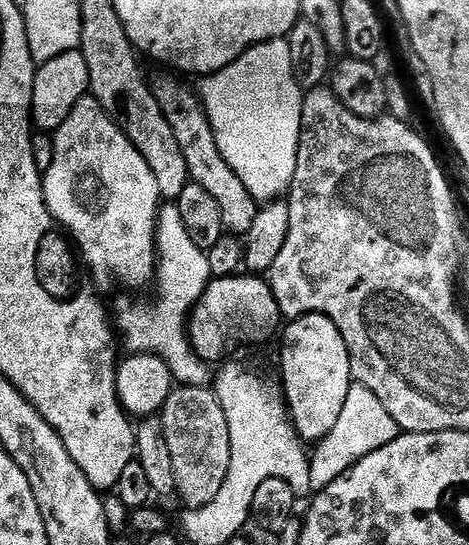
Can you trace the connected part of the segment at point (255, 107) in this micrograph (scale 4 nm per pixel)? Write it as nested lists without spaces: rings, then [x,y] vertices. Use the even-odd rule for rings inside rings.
[[[281,38],[270,39],[267,43],[258,43],[245,53],[241,53],[237,61],[225,65],[225,69],[206,76],[200,82],[203,84],[198,84],[197,87],[225,161],[231,166],[233,173],[241,177],[245,189],[253,193],[253,197],[260,205],[276,202],[280,197],[286,196],[291,189],[293,173],[297,169],[297,149],[301,137],[301,109],[305,91],[294,79],[287,42],[286,38]]]

